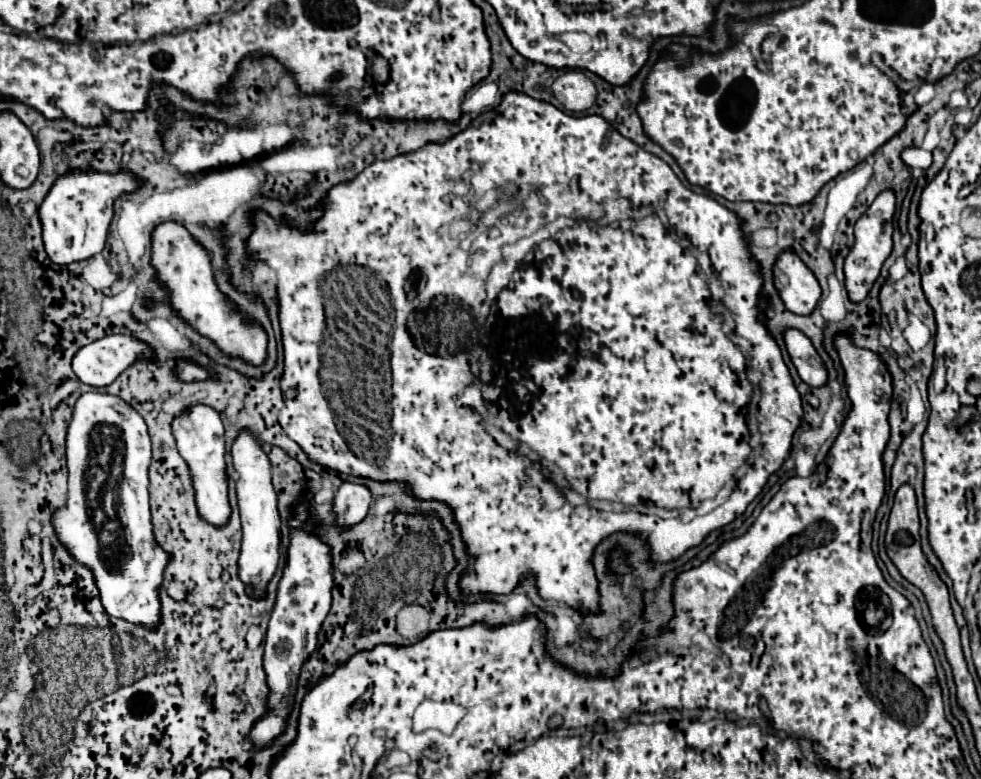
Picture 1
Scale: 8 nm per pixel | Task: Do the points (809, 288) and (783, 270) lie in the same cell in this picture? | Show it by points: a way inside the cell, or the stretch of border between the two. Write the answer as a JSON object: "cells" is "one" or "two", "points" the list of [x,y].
{"cells":"one","points":[[796,284],[787,270]]}

